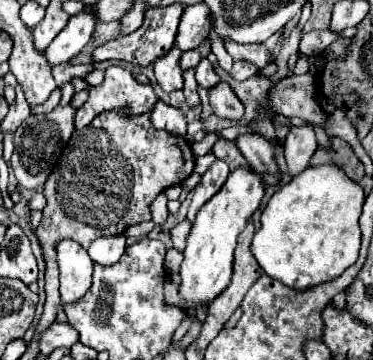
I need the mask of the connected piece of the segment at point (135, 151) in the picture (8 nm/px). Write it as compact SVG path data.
M108 111L104 115L98 115L88 127L72 133L56 167L52 169L52 173L44 183L46 207L42 209L42 221L36 227L36 237L44 249L44 261L46 261L46 303L36 331L42 331L48 323L54 323L56 311L60 309L56 255L54 255L56 243L60 239L74 239L84 249L88 249L90 243L98 237L118 235L124 233L130 225L150 221L150 203L154 201L154 197L164 189L182 183L192 171L194 171L194 153L190 149L190 143L184 137L154 129L154 125L150 123L150 113L132 115L124 119L124 115L112 115Z

